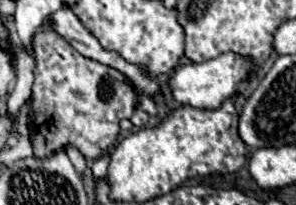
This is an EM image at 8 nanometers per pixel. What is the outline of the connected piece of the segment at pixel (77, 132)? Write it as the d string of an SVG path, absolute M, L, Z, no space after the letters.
M39 27L33 39L37 57L33 83L35 119L31 125L31 139L35 157L49 157L65 145L75 145L87 159L97 159L111 149L119 135L119 121L129 119L137 105L133 83L113 67L105 67L93 59L77 53L51 27Z

